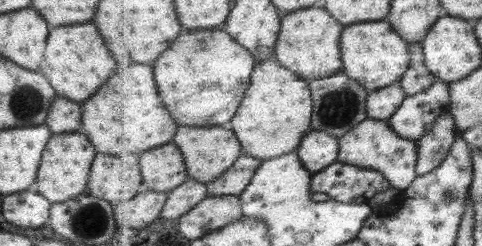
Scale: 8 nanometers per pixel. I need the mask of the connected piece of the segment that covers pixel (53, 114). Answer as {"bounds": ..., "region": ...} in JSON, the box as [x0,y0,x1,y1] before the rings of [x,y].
{"bounds":[43,97,80,134],"region":[[[56,97],[51,101],[43,123],[51,134],[76,132],[80,125],[80,107],[78,103]]]}

